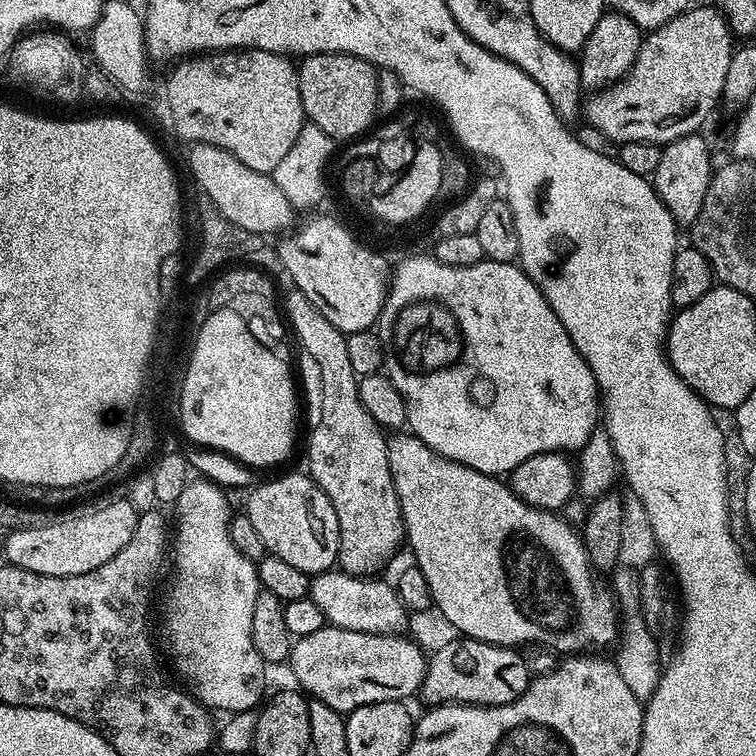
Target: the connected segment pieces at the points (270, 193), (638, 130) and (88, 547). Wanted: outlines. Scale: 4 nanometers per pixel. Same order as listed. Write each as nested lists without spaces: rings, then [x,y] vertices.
[[[193,143],[189,148],[192,149],[188,152],[188,168],[197,186],[208,195],[205,196],[207,203],[213,204],[227,220],[242,226],[242,230],[261,234],[276,232],[291,222],[293,206],[269,173],[250,170],[234,154],[213,144]]]
[[[689,7],[660,28],[651,29],[641,39],[640,52],[626,79],[601,94],[591,97],[592,105],[587,105],[586,116],[608,140],[616,140],[617,145],[626,142],[650,142],[666,145],[672,140],[690,136],[701,131],[700,127],[712,116],[716,103],[721,103],[726,86],[726,70],[734,51],[734,35],[728,19],[720,8]]]
[[[120,498],[73,520],[59,518],[54,526],[9,531],[4,540],[4,556],[8,559],[5,561],[14,568],[51,576],[73,576],[98,570],[102,562],[110,562],[110,558],[134,538],[137,515],[136,507],[127,498]]]

